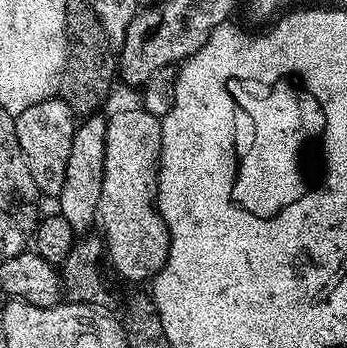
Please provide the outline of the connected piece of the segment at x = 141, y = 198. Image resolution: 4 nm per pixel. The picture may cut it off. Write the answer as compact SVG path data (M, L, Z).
M142 107L124 109L108 117L106 163L98 225L108 247L113 270L128 281L151 282L162 271L170 251L170 235L156 207L156 188L160 182L162 155L161 118Z

